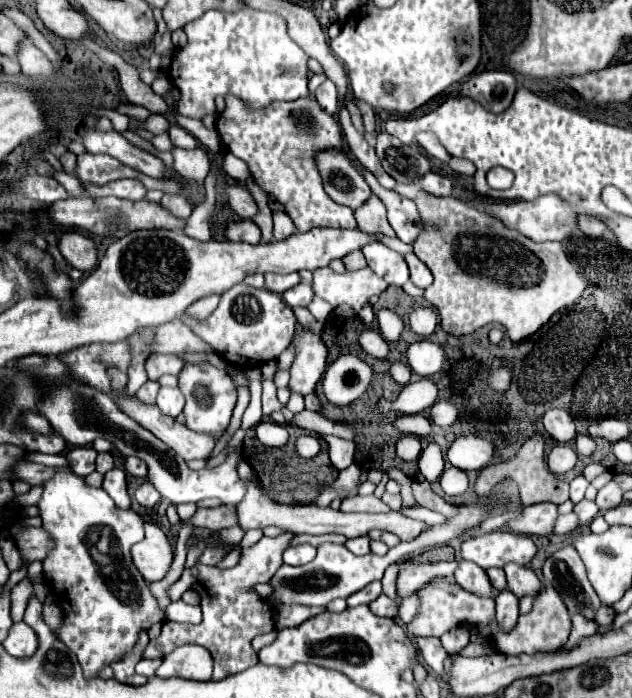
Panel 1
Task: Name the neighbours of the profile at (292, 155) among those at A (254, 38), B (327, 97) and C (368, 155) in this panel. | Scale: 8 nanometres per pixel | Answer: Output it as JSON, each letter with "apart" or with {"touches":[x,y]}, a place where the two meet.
{"A":{"touches":[266,106]},"B":{"touches":[322,108]},"C":{"touches":[342,134]}}

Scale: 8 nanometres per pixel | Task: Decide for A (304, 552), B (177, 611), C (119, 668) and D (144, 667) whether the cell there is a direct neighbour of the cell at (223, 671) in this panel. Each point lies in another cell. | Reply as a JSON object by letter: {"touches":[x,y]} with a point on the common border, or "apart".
{"A":{"touches":[283,553]},"B":{"touches":[194,623]},"C":{"touches":[144,648]},"D":{"touches":[151,658]}}

